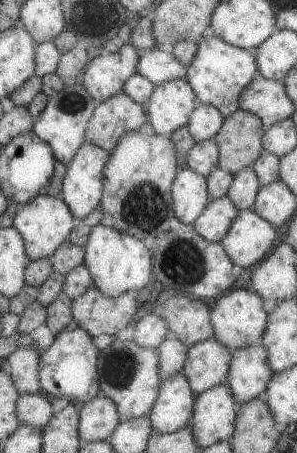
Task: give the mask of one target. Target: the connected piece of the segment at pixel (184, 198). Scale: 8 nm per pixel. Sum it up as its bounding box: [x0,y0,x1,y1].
[169,169,210,225]

